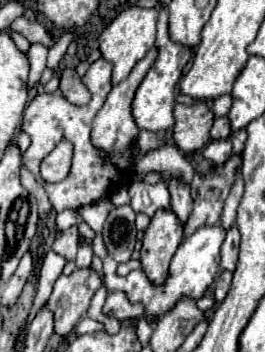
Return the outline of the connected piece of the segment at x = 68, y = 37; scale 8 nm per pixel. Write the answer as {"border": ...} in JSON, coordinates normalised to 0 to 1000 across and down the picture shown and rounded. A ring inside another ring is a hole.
{"border":[[[253,88],[234,97],[211,125],[185,136],[177,190],[196,190],[196,196],[219,196],[226,173],[253,145],[253,136],[279,116],[287,94],[279,88]]]}

